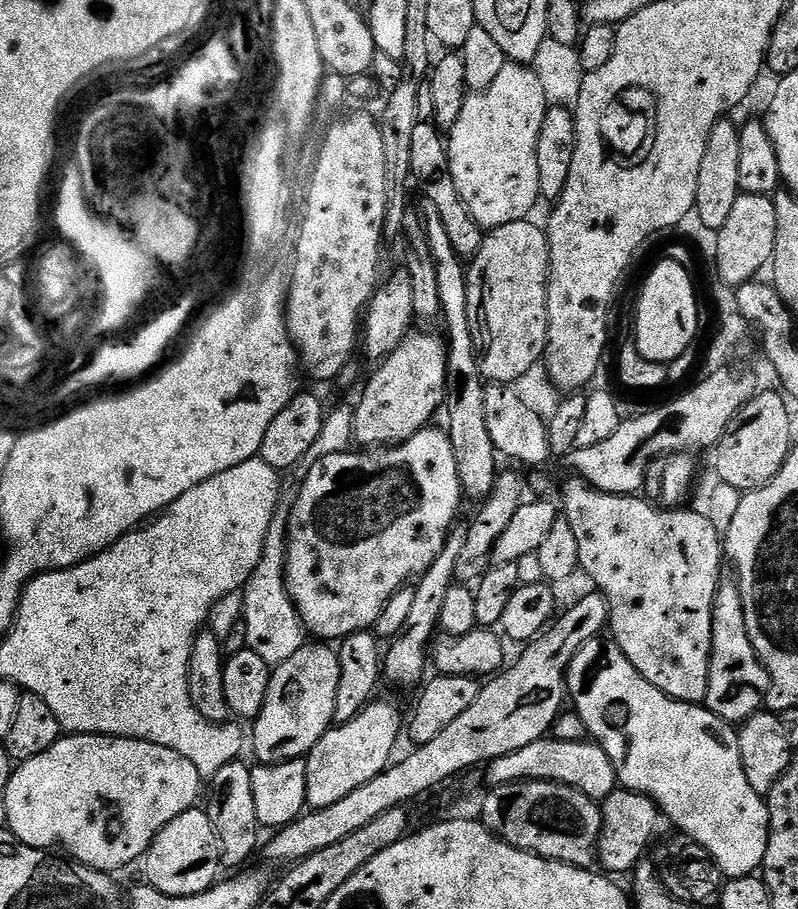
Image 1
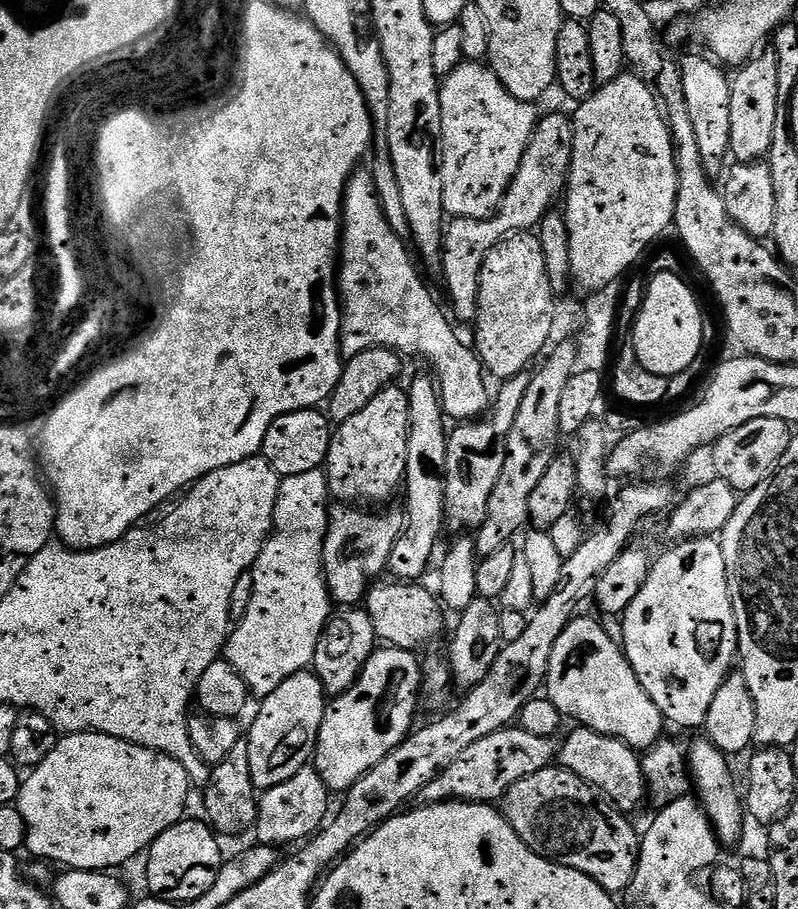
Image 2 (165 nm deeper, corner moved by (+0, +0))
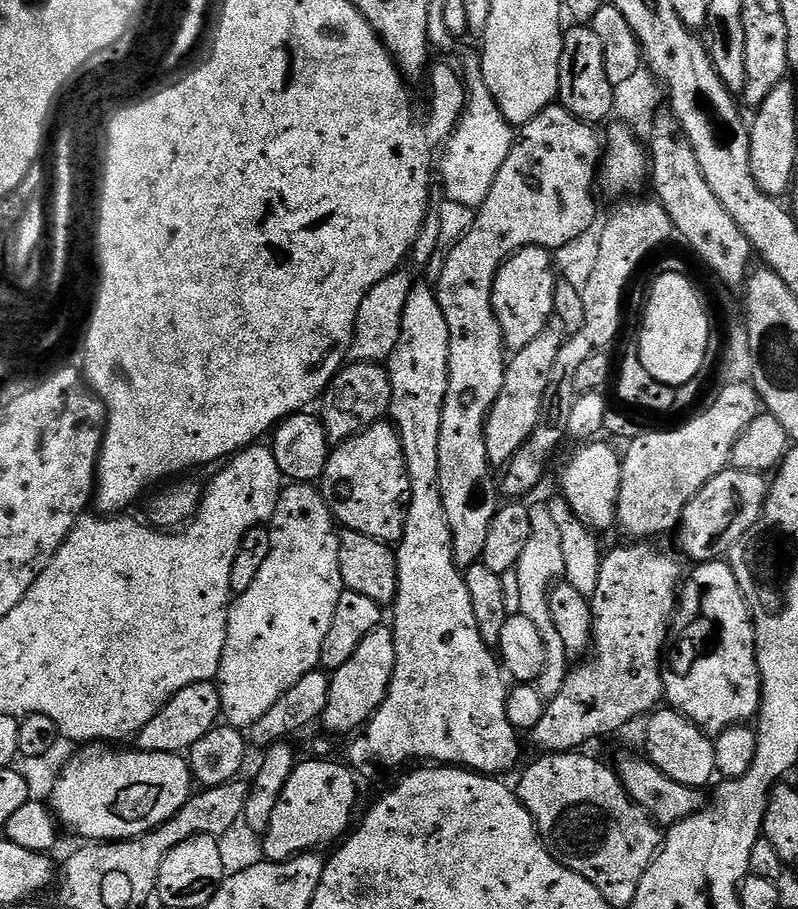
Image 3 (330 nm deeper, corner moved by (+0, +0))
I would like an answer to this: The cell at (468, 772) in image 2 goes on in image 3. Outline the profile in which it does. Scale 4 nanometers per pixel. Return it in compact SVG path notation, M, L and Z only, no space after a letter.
M628 542L625 548L616 548L609 556L607 553L601 559L597 589L590 597L590 655L580 662L585 664L580 664L577 668L575 665L569 671L558 698L544 705L542 722L538 722L538 726L532 728L530 739L534 747L541 748L541 753L574 752L583 749L583 744L626 727L635 716L648 711L651 713L657 707L655 704L665 699L664 683L660 678L660 662L664 655L672 617L676 615L682 575L680 576L680 564L674 557L663 556L658 549L651 548L650 545L648 542Z

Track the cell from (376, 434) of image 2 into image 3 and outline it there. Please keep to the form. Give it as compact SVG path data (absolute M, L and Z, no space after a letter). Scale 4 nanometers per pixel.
M391 423L371 424L357 436L339 441L328 453L326 470L318 487L333 517L347 531L389 546L404 537L410 493L400 436Z

